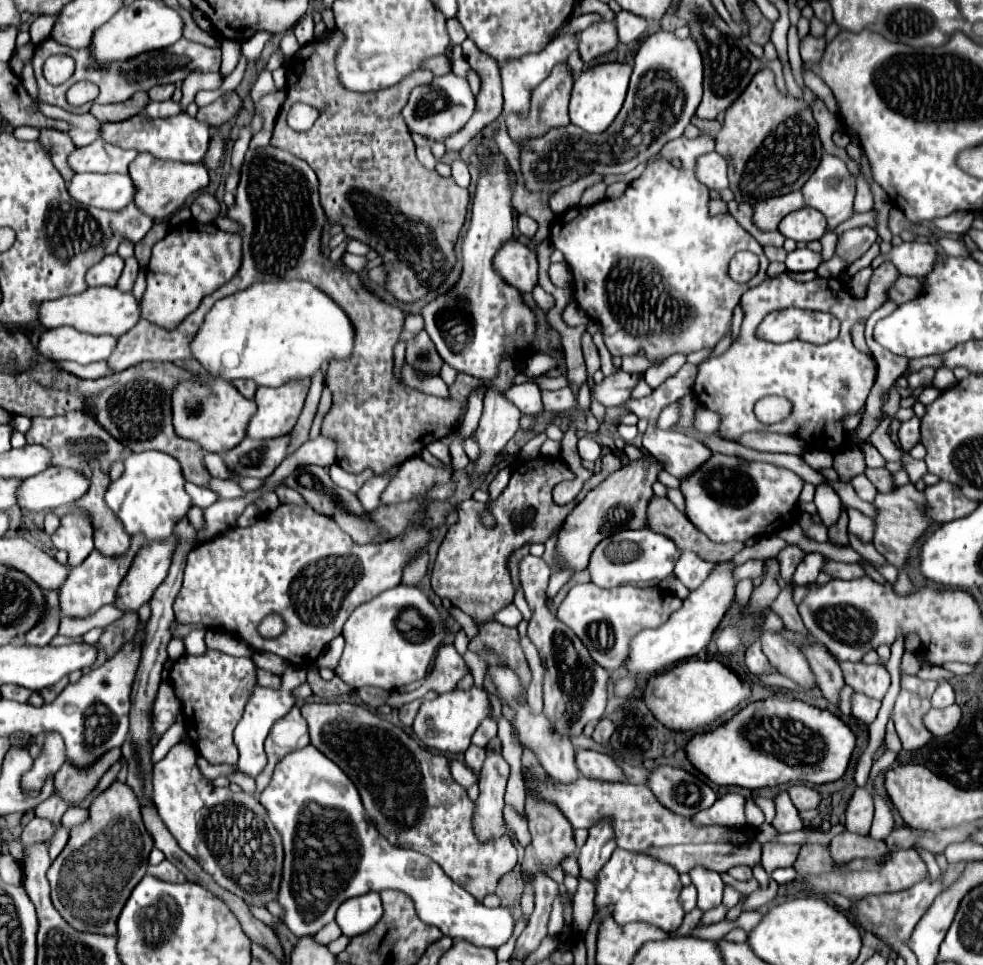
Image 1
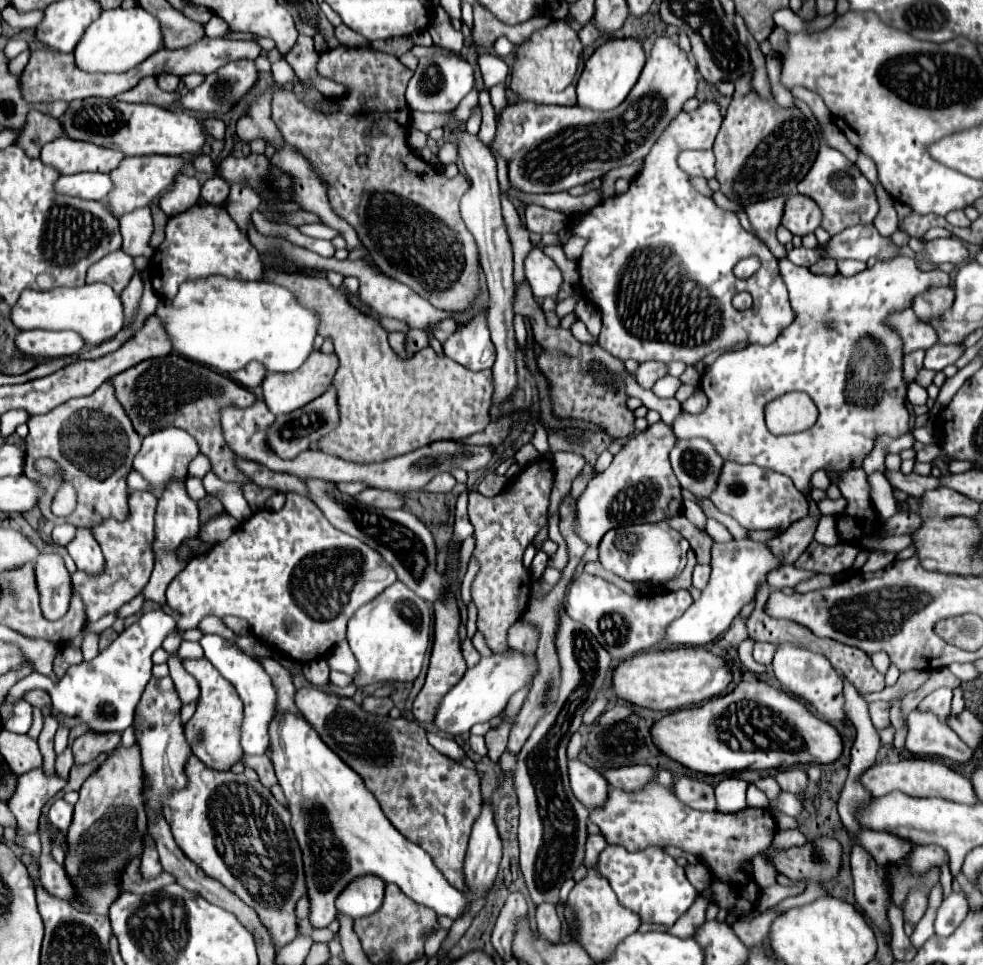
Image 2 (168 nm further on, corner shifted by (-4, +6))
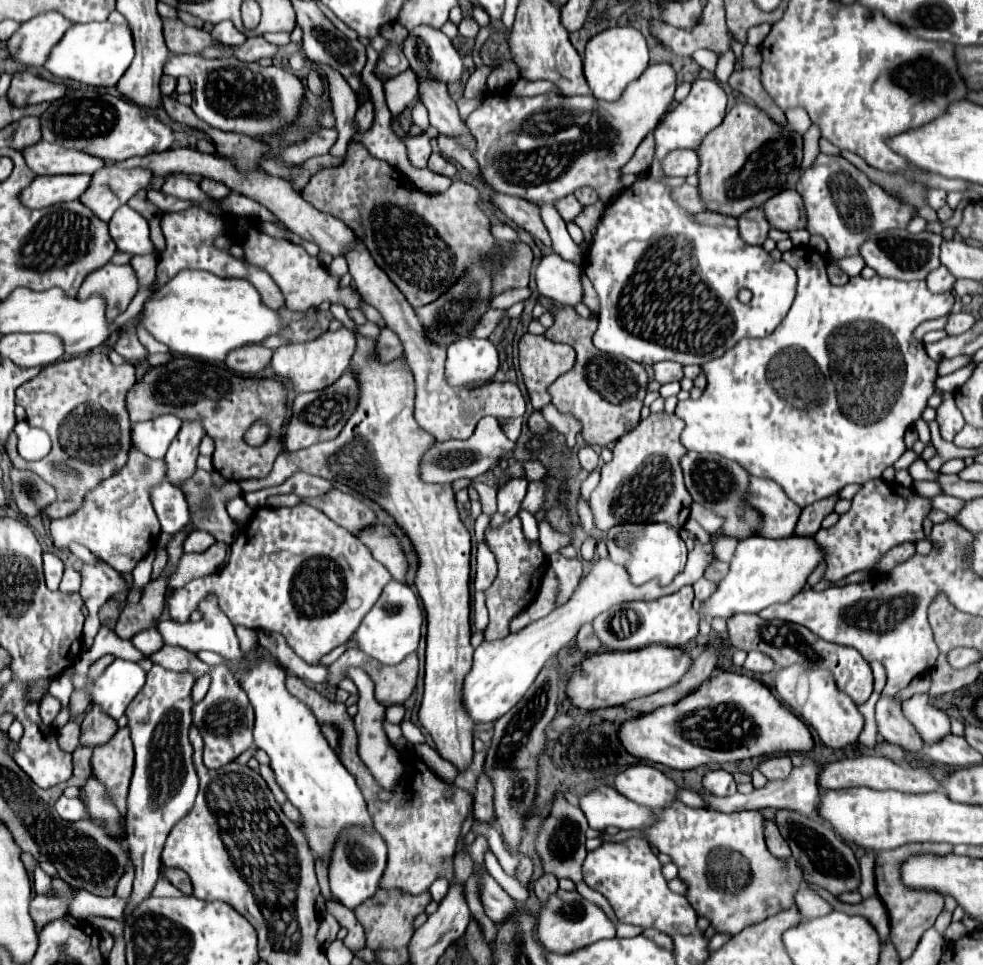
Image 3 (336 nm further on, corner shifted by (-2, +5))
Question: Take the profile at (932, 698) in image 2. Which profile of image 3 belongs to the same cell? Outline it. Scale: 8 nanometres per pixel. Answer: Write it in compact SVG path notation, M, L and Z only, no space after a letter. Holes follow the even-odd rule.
M915 694L909 700L905 700L903 712L919 730L925 744L935 744L937 740L943 740L947 734L951 734L947 714L931 706L927 694Z

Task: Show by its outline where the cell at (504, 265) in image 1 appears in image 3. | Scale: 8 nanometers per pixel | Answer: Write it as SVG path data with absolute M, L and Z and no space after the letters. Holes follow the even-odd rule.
M557 254L543 256L535 272L539 294L553 298L559 304L577 306L583 300L581 272L583 272L581 266L563 260Z

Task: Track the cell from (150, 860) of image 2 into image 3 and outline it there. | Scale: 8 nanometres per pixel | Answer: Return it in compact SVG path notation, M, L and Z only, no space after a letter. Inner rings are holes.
M129 866L127 872L125 872L125 876L123 876L123 878L119 880L119 884L117 884L115 896L117 896L117 898L127 898L127 896L131 894L131 888L133 888L133 868Z

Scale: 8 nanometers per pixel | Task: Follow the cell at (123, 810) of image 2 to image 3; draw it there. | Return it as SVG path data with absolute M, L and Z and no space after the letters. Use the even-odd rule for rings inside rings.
M119 728L107 744L95 746L91 764L93 774L109 788L119 812L125 812L125 800L133 774L133 744L129 728Z

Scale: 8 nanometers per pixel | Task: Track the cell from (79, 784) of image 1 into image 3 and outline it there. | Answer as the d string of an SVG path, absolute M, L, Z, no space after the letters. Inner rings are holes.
M93 704L81 722L81 746L95 748L97 744L109 742L117 728L117 722L107 716L99 704Z

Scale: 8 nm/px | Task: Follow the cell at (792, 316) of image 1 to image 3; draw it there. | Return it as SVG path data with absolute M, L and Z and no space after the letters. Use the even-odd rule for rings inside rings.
M715 80L693 82L689 96L655 128L655 160L649 168L649 178L627 188L611 206L605 208L583 264L587 278L601 300L599 328L593 336L593 344L601 352L625 356L643 366L657 364L661 360L673 360L683 366L703 366L733 348L741 338L767 336L787 316L797 284L793 268L783 260L775 262L761 246L747 246L739 238L737 228L695 224L687 210L671 198L671 188L661 184L661 178L665 176L659 168L661 156L673 148L697 148L703 136L721 124L725 108L727 94L719 84L715 84ZM743 288L753 294L749 304L743 304L737 298Z

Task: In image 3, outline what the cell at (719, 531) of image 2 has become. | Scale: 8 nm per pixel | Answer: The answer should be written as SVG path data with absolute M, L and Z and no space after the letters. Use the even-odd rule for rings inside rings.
M719 538L717 544L715 544L717 558L723 560L723 562L731 562L731 558L735 554L735 546L737 546L737 540L733 540L733 538Z

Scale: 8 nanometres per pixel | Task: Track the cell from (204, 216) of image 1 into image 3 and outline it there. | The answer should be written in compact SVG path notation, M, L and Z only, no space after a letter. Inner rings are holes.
M201 178L199 186L201 186L203 192L207 192L207 196L211 196L215 200L223 200L231 192L223 182L217 182L217 180L211 180L211 178Z

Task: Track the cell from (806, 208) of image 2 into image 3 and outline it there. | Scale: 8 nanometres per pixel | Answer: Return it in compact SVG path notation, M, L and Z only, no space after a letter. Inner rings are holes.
M785 190L773 196L763 204L763 212L767 222L783 232L793 232L805 228L805 212L803 200L797 190Z

